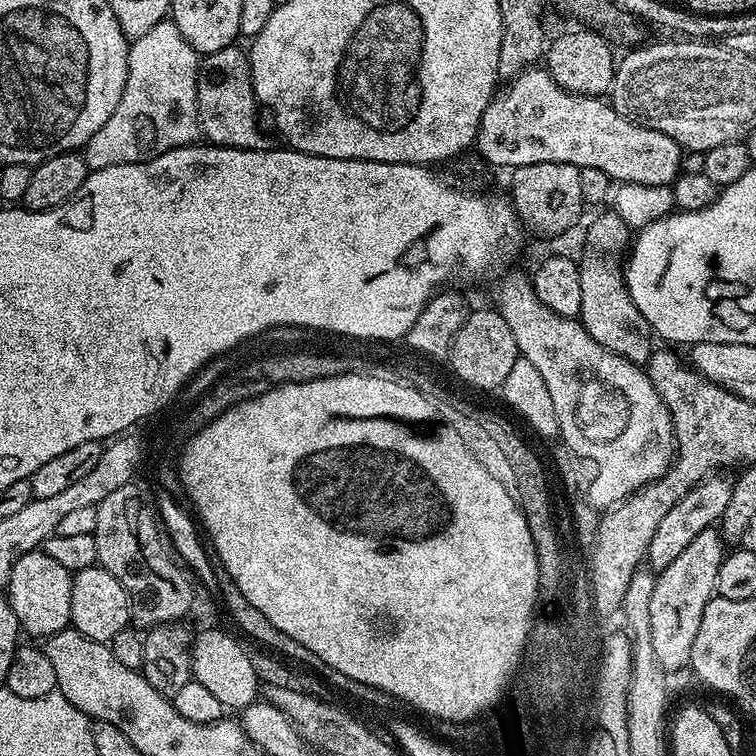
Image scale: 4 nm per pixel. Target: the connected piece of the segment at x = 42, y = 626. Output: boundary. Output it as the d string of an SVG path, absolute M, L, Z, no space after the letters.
M43 550L27 552L14 562L6 589L6 599L18 618L21 629L32 636L47 638L71 625L70 594L73 573L58 566Z

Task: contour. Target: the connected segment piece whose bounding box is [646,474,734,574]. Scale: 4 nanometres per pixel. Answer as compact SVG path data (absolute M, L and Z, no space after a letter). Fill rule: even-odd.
M728 474L710 475L698 482L698 486L690 490L690 494L685 494L683 498L678 498L678 502L674 502L673 508L662 517L662 522L658 522L654 538L650 538L646 564L653 573L659 574L666 570L666 566L670 566L670 562L674 562L674 558L678 558L678 554L682 554L682 550L686 550L686 546L690 546L690 542L694 542L694 538L702 534L702 530L713 527L720 520L729 505L733 481L733 477Z

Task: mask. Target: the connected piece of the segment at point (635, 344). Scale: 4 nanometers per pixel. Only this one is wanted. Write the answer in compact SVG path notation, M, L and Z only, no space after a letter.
M605 210L592 220L588 228L588 244L592 249L579 261L581 276L581 310L578 319L585 330L606 350L626 358L631 364L647 365L648 357L654 351L652 327L642 318L642 310L634 306L624 282L623 271L616 269L616 255L630 244L630 230L618 218L618 214Z

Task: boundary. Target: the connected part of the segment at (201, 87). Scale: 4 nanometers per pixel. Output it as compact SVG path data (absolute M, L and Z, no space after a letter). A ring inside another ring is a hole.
M240 46L223 48L209 52L203 57L196 69L197 114L200 119L200 134L207 143L216 144L219 148L262 148L265 147L264 132L256 121L258 101L252 85L252 72L248 68L248 53Z

